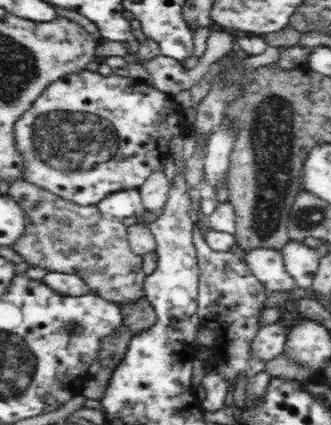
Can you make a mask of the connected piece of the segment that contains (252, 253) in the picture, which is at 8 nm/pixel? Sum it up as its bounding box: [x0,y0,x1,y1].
[242,246,297,292]

